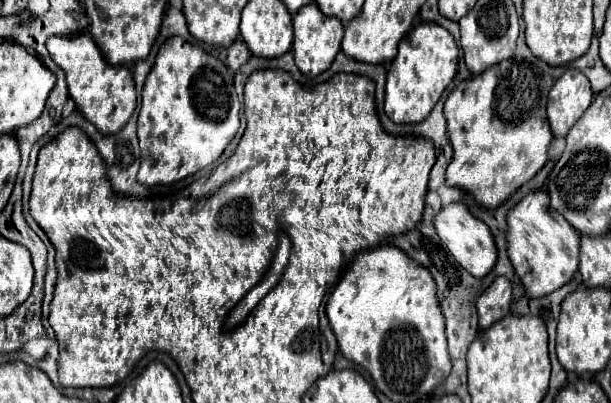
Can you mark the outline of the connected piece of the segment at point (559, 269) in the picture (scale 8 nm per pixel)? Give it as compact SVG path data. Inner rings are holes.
M543 190L527 194L509 212L509 216L507 216L507 248L509 248L509 258L513 262L515 274L521 278L521 282L527 290L527 296L531 296L531 298L541 298L541 296L555 292L557 288L561 288L563 284L567 284L571 280L571 276L575 274L575 270L579 266L579 234L559 212L549 208L549 196Z

